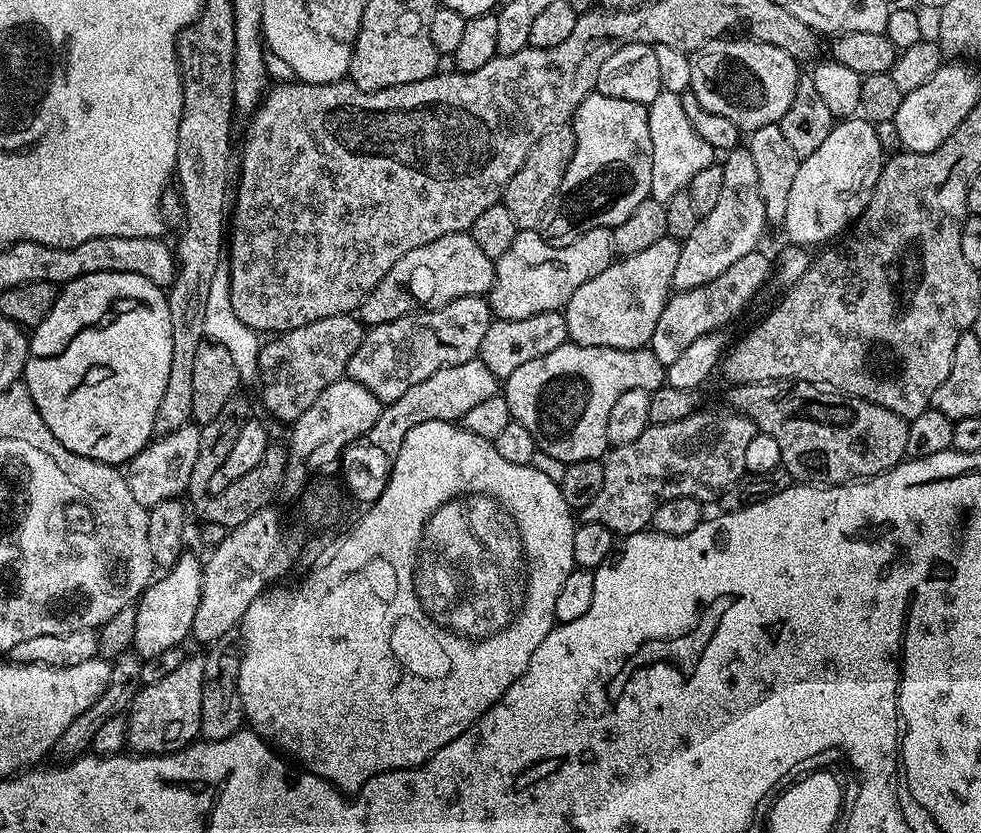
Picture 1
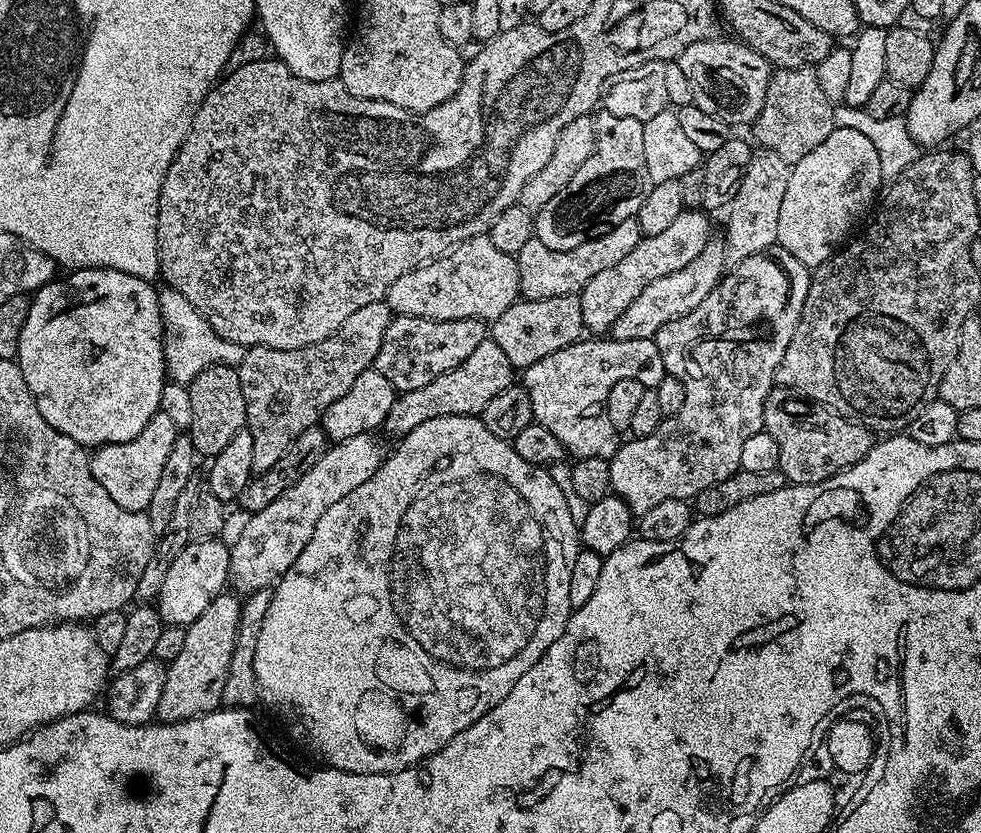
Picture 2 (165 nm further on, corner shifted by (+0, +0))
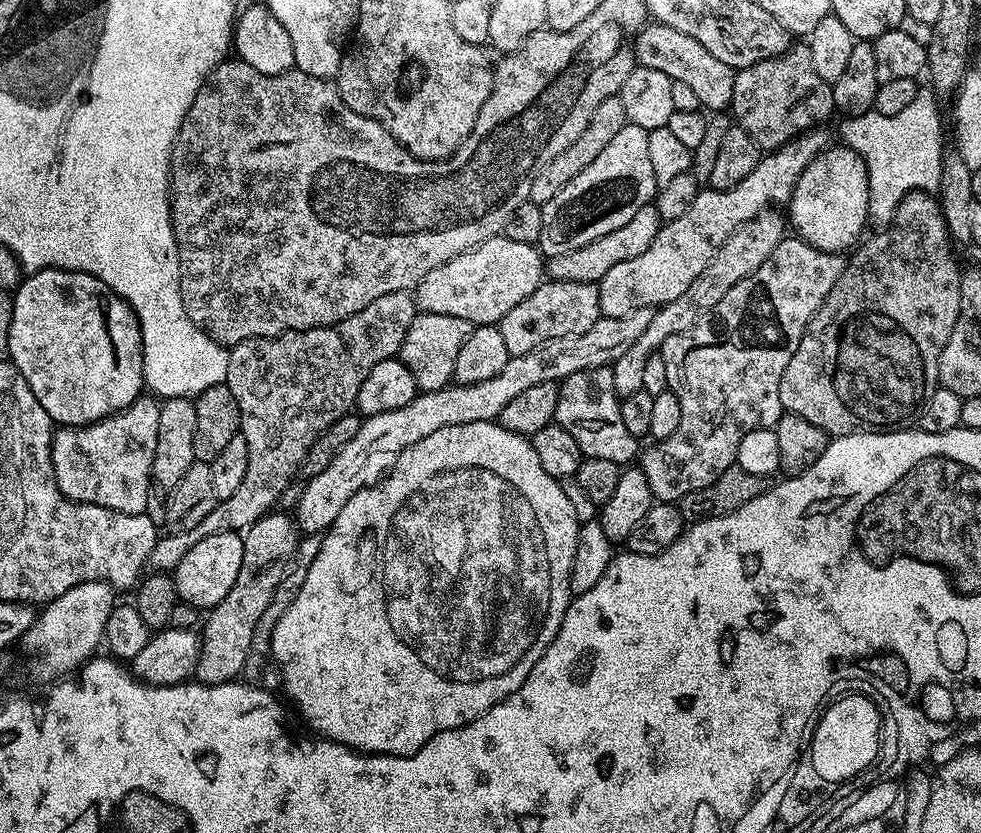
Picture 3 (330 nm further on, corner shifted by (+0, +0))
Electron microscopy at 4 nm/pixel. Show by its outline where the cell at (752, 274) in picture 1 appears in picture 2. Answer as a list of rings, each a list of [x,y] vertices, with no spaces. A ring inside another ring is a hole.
[[[772,250],[767,254],[751,256],[745,260],[733,263],[724,272],[715,291],[697,309],[692,310],[685,316],[676,317],[673,321],[666,322],[656,332],[654,337],[656,341],[656,354],[662,358],[665,373],[682,374],[684,389],[686,390],[686,402],[682,402],[682,410],[678,410],[676,416],[665,418],[658,426],[658,430],[654,430],[654,434],[633,437],[628,439],[629,441],[626,443],[623,441],[617,447],[616,453],[614,453],[611,460],[608,461],[612,492],[622,497],[626,502],[626,506],[630,506],[633,517],[638,518],[642,514],[646,514],[646,510],[658,506],[658,502],[666,502],[666,498],[691,501],[699,492],[706,490],[706,486],[714,486],[717,482],[730,478],[730,474],[740,471],[743,444],[748,441],[750,434],[758,434],[764,431],[766,398],[774,387],[776,371],[782,362],[782,354],[786,354],[786,346],[790,346],[790,338],[794,338],[794,330],[798,326],[800,315],[802,314],[802,306],[806,302],[809,279],[810,268],[803,265],[797,258],[794,258],[793,254],[786,253],[783,250]]]

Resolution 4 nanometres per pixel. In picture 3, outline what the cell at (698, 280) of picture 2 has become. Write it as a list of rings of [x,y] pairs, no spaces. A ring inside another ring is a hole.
[[[636,311],[626,318],[601,317],[598,322],[586,330],[586,334],[574,334],[566,338],[550,338],[542,346],[534,346],[521,356],[509,356],[506,366],[494,378],[477,384],[453,383],[437,392],[420,392],[402,410],[386,414],[374,414],[361,423],[358,434],[342,446],[342,450],[322,470],[322,474],[311,477],[304,484],[304,493],[298,505],[298,528],[304,534],[323,534],[332,527],[334,518],[342,514],[342,506],[354,498],[364,488],[383,480],[396,464],[396,459],[414,442],[442,430],[442,426],[458,426],[466,422],[479,420],[495,421],[502,414],[502,409],[518,394],[538,386],[538,382],[559,382],[570,374],[589,372],[590,369],[603,368],[626,354],[646,326],[650,314]]]

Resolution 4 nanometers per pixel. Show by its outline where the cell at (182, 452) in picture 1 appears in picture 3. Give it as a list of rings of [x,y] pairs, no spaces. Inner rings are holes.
[[[141,394],[129,408],[104,420],[78,428],[61,427],[52,437],[52,465],[60,494],[77,504],[97,504],[127,516],[145,515],[154,450],[158,450],[160,405],[159,399]]]

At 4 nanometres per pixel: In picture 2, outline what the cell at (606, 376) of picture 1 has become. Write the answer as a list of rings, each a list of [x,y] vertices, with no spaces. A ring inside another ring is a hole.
[[[581,338],[562,350],[554,350],[554,354],[546,354],[546,358],[523,369],[522,387],[530,398],[533,421],[552,431],[558,437],[558,442],[562,442],[569,457],[597,456],[609,461],[618,447],[617,430],[610,426],[610,418],[606,418],[604,413],[606,398],[610,398],[610,389],[617,382],[637,380],[642,382],[645,390],[654,390],[665,374],[662,358],[656,354],[655,339],[620,341],[613,338]]]

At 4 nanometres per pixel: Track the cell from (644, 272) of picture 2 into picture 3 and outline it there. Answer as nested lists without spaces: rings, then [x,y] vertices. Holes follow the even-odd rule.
[[[817,126],[800,136],[795,136],[789,144],[783,144],[780,148],[761,155],[758,166],[754,166],[754,170],[750,170],[750,174],[746,174],[746,178],[742,178],[738,186],[730,190],[705,187],[698,194],[698,198],[694,198],[694,203],[691,204],[690,210],[686,210],[686,214],[681,214],[679,218],[673,220],[663,221],[654,242],[650,242],[650,250],[634,258],[626,258],[626,262],[618,262],[618,266],[613,266],[598,281],[601,317],[626,318],[627,315],[634,314],[636,311],[655,310],[661,304],[674,302],[674,298],[682,298],[682,294],[690,290],[690,282],[694,282],[694,278],[698,278],[698,274],[702,274],[702,270],[710,266],[714,254],[718,254],[718,250],[726,242],[726,238],[734,234],[734,230],[738,230],[743,224],[760,216],[765,210],[771,209],[771,204],[784,206],[789,203],[799,176],[819,154],[829,147],[828,136],[823,132],[824,130],[823,127]]]

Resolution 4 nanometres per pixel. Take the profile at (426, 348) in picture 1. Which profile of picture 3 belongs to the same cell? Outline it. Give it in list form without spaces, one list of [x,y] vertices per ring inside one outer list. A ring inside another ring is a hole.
[[[417,311],[414,322],[410,322],[410,330],[406,330],[398,358],[414,374],[414,382],[420,392],[437,392],[453,383],[458,354],[466,338],[470,338],[473,327],[470,322],[466,322],[466,318]]]

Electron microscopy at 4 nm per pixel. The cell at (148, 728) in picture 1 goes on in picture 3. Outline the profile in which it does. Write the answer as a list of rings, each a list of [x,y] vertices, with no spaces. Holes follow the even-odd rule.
[[[273,510],[243,533],[244,553],[242,567],[238,570],[238,582],[230,586],[230,594],[226,594],[218,606],[210,609],[202,624],[201,652],[194,675],[199,683],[226,684],[243,673],[244,663],[254,642],[258,618],[262,618],[266,606],[270,606],[270,598],[274,598],[274,590],[282,582],[296,554],[298,524],[288,516],[291,515]]]

